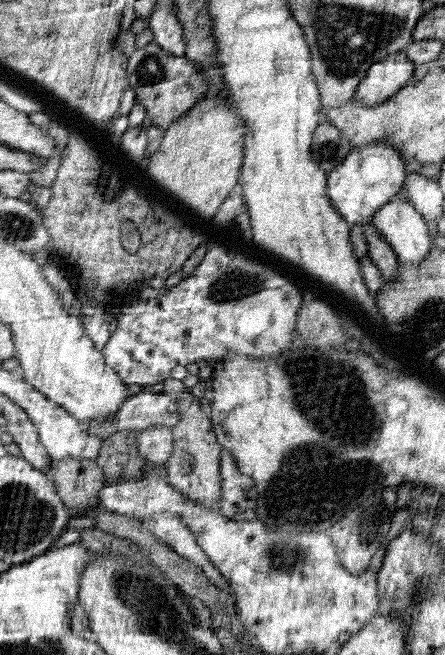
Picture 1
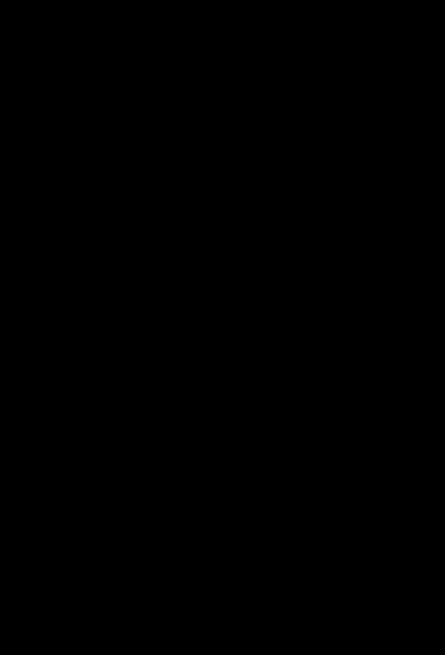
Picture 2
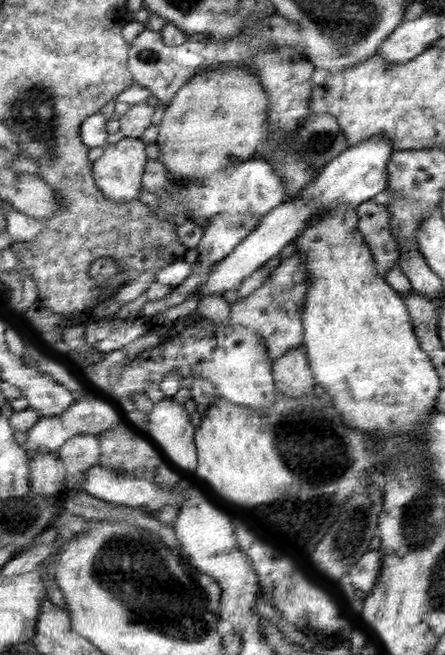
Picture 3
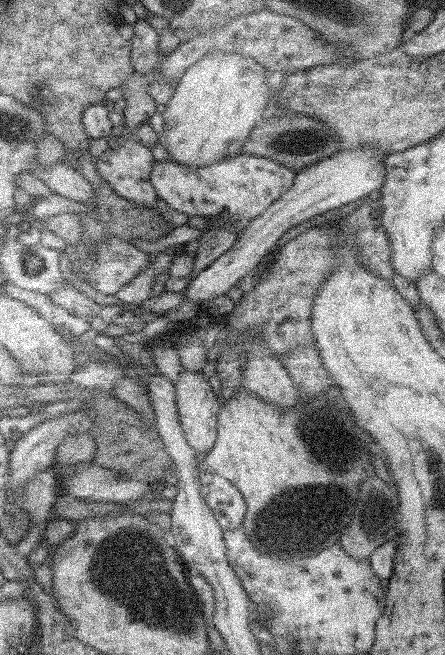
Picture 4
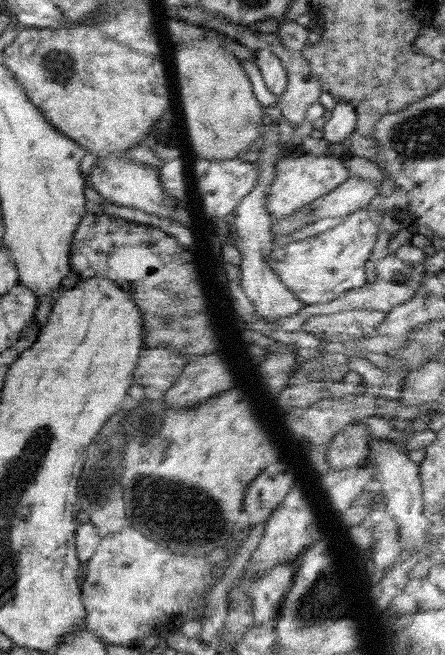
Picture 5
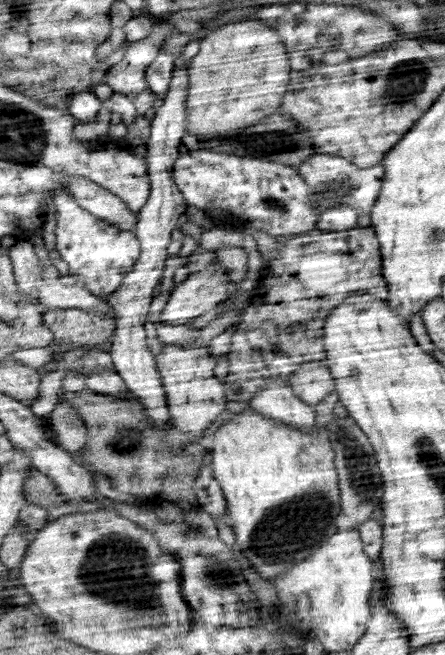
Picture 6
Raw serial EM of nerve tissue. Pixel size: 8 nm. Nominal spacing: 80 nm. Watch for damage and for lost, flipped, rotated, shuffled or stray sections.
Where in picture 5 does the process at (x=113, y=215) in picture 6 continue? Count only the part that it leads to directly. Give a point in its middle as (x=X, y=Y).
(x=352, y=194)

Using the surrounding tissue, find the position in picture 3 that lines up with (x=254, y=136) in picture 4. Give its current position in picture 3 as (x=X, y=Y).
(x=261, y=140)

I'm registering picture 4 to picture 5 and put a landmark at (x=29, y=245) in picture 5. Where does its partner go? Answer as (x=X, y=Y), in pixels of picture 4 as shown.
(x=425, y=244)

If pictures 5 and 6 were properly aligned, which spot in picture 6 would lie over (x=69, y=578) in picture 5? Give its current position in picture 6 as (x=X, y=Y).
(x=390, y=582)

